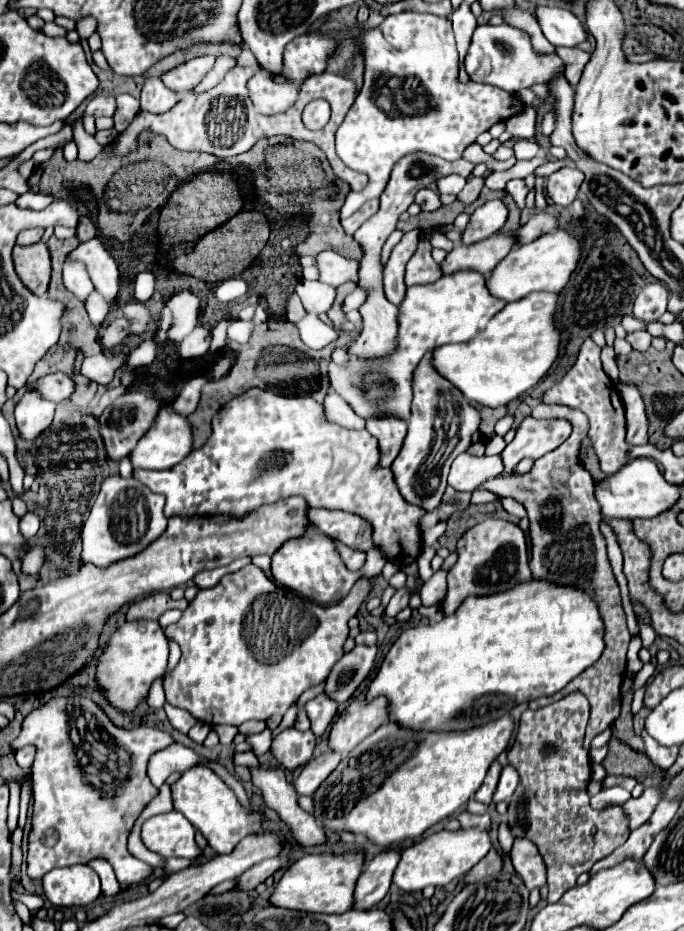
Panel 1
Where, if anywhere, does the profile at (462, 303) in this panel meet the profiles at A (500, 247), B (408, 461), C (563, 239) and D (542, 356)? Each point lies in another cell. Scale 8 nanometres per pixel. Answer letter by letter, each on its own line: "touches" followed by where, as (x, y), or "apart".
A: touches (464, 270)
B: touches (412, 384)
C: touches (491, 294)
D: touches (474, 336)

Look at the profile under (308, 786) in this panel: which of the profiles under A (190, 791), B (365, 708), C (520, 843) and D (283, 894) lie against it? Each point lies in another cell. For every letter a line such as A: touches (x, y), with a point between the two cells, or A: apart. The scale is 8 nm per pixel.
A: apart
B: touches (336, 752)
C: apart
D: apart

